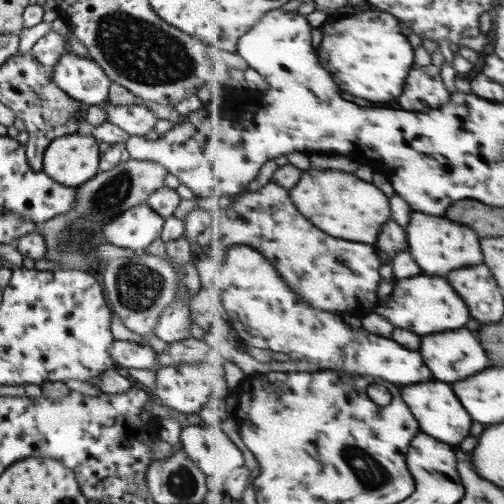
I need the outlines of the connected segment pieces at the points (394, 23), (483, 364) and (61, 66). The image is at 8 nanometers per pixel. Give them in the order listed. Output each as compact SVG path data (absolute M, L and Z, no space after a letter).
M377 8L342 22L328 21L318 50L328 70L336 76L344 90L372 102L390 102L402 96L408 76L416 64L416 50L402 32L400 19Z
M462 328L456 332L444 332L444 334L432 334L424 338L424 346L422 346L422 354L428 360L428 366L434 370L436 378L444 380L444 382L458 382L458 380L466 380L482 370L486 370L490 366L490 356L484 348L484 344L480 342L478 334Z
M64 53L51 69L58 88L83 105L90 107L108 100L111 80L94 59Z

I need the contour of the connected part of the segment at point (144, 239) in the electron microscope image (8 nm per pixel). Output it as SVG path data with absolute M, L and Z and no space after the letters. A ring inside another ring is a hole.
M150 205L129 208L101 226L101 234L106 243L119 248L128 248L131 252L143 251L161 236L166 219L160 216Z

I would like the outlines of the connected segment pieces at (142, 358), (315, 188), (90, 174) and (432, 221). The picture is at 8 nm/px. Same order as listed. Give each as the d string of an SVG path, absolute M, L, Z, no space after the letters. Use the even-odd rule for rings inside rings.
M115 340L112 343L111 355L115 364L133 370L154 371L157 368L157 352L148 345Z
M312 170L306 172L302 182L292 190L292 198L298 208L324 232L344 240L356 240L366 244L377 245L386 222L394 218L392 198L376 188L376 184L358 178L356 174L340 170Z
M83 132L59 136L44 151L42 171L69 187L84 184L100 172L99 143Z
M414 212L408 225L408 234L410 234L409 244L412 246L412 255L420 267L424 268L426 274L448 276L452 270L484 264L484 252L482 252L482 242L478 232L470 226L452 222L450 218Z

